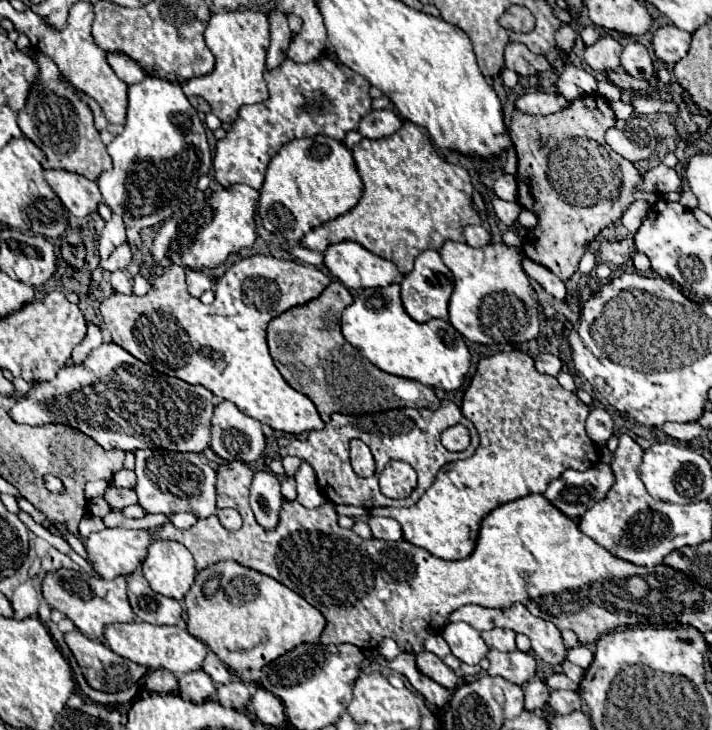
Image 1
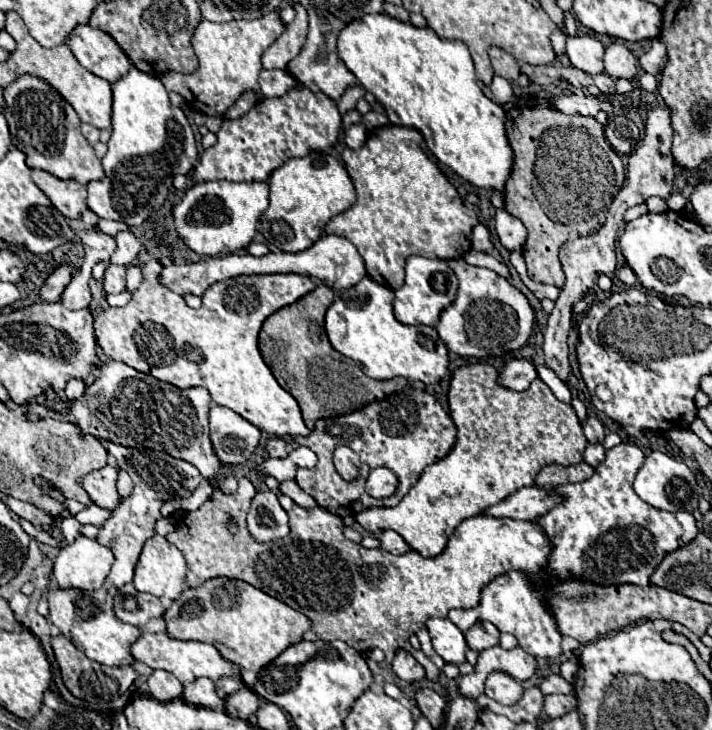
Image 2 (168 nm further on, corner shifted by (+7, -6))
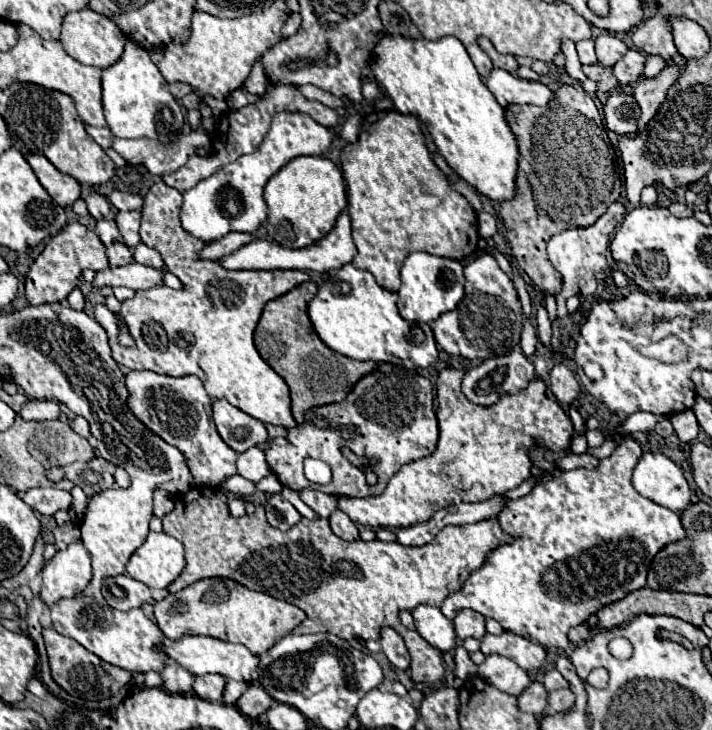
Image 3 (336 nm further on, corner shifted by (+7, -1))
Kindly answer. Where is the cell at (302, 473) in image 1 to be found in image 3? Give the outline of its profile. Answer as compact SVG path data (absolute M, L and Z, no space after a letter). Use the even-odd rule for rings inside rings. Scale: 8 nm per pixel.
M250 447L248 451L240 453L238 455L238 473L252 483L258 483L262 477L270 475L270 467L266 465L264 451L258 447Z

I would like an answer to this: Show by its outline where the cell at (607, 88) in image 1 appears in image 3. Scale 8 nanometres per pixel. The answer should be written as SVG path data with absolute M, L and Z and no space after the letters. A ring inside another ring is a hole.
M628 49L628 53L612 67L612 71L620 83L636 83L642 75L644 63L646 63L646 55L642 51Z

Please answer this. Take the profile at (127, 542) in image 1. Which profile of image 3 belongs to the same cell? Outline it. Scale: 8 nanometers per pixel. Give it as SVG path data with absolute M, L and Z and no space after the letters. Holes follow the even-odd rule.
M72 543L66 551L58 551L42 567L40 599L52 607L60 599L76 597L92 579L90 553L82 543Z

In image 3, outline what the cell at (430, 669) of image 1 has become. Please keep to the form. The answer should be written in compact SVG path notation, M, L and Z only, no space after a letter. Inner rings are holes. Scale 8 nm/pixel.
M382 627L380 629L380 641L378 643L380 643L384 655L388 657L388 661L392 665L396 665L398 669L408 669L408 665L410 665L408 649L406 649L402 637L392 627Z

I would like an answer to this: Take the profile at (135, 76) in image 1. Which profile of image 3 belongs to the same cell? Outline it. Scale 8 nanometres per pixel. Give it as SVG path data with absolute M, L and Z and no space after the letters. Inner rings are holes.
M82 9L82 11L74 11L68 13L64 17L62 23L62 35L60 35L60 43L64 45L64 51L74 57L76 61L84 63L84 65L92 65L92 67L108 67L114 61L120 59L122 51L124 51L124 43L126 43L126 35L122 33L122 29L110 21L108 17L94 13L92 9Z

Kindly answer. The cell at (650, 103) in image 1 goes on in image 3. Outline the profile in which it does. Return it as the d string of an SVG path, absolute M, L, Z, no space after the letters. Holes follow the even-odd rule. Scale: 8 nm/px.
M492 69L492 73L486 77L486 87L502 107L510 103L548 105L550 97L554 97L550 87L544 83L514 77L504 69Z

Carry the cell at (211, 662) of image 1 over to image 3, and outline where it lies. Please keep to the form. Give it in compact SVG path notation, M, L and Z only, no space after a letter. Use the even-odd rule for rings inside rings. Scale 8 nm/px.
M226 681L226 689L224 689L224 703L226 705L236 705L236 701L240 699L240 695L248 689L246 681Z

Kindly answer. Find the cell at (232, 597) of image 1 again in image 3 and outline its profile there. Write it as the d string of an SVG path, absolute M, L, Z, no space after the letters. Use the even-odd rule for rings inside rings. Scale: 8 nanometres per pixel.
M202 579L158 601L154 605L154 617L168 639L178 641L184 635L210 635L230 643L242 643L254 655L260 655L298 627L306 619L306 613L288 601L250 591L230 579Z

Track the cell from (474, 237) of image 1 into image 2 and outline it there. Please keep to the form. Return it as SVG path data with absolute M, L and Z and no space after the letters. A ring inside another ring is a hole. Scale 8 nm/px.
M470 248L470 250L464 254L464 260L470 262L470 264L474 264L474 266L486 266L486 268L498 272L500 276L510 278L510 272L508 272L508 268L506 268L502 262L498 262L494 256L490 256L490 254L486 254L486 252L480 252L480 250L476 250L476 248Z

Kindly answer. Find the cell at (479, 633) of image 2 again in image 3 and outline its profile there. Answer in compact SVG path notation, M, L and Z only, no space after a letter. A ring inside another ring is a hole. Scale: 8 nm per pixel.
M462 609L456 613L456 617L452 619L454 623L454 631L458 635L458 639L468 639L468 637L476 637L482 639L486 635L486 627L484 627L484 617L472 609Z

